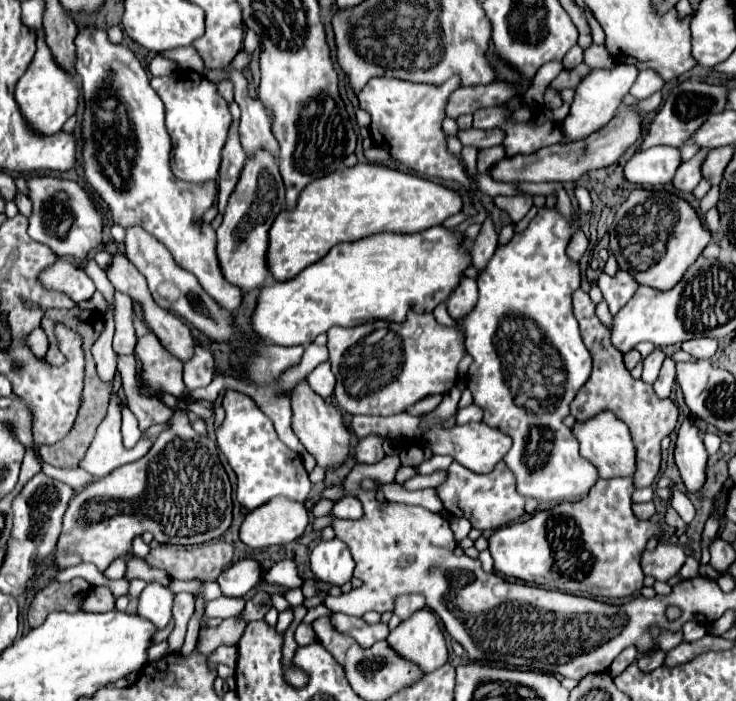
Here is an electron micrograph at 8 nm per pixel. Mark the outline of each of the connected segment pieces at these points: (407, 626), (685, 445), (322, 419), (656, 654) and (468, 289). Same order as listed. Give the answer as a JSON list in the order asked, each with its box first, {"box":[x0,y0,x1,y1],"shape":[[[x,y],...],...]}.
[{"box":[388,608,448,672],"shape":[[[428,608],[416,610],[410,618],[402,620],[388,636],[390,646],[394,646],[394,650],[398,650],[404,658],[410,658],[412,662],[418,662],[418,666],[422,666],[424,672],[434,672],[436,668],[444,666],[448,660],[448,648],[446,648],[446,640],[444,634],[440,630],[438,624],[438,616],[434,612],[430,612]]]},{"box":[674,420,708,494],"shape":[[[684,420],[678,430],[674,458],[686,490],[692,494],[700,492],[706,484],[708,452],[698,434],[698,428],[690,420]]]},{"box":[292,380,350,470],"shape":[[[306,380],[296,384],[292,390],[292,430],[298,436],[298,440],[304,444],[308,454],[314,456],[316,464],[322,466],[324,470],[338,468],[346,462],[348,452],[350,452],[350,428],[346,426],[346,420],[342,412],[338,412],[332,404],[326,404],[316,392],[310,390]]]},{"box":[636,650,664,672],"shape":[[[654,650],[654,652],[650,652],[650,654],[640,656],[636,664],[638,664],[638,668],[640,668],[642,672],[652,672],[652,670],[656,670],[658,666],[662,666],[662,662],[664,662],[664,652],[662,652],[662,650]]]},{"box":[446,276,478,320],"shape":[[[462,276],[460,284],[454,288],[450,298],[446,300],[450,316],[454,320],[458,320],[458,318],[462,318],[462,314],[468,314],[476,306],[476,298],[478,298],[476,280],[468,278],[468,276]]]}]

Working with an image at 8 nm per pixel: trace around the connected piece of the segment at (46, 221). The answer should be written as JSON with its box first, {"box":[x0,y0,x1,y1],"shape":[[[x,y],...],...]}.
{"box":[28,178,114,304],"shape":[[[30,178],[30,200],[32,200],[32,216],[30,216],[30,228],[28,234],[50,246],[60,258],[72,256],[76,260],[84,262],[84,272],[96,282],[96,288],[106,296],[110,304],[114,304],[114,288],[110,286],[110,280],[106,278],[104,270],[88,258],[88,254],[102,242],[102,220],[100,212],[96,210],[94,202],[86,194],[84,188],[80,188],[76,182],[60,180],[60,178]]]}

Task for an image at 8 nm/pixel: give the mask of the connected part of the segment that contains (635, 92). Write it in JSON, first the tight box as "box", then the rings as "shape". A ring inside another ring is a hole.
{"box":[630,70,664,100],"shape":[[[642,70],[634,82],[634,86],[630,88],[630,94],[638,100],[644,100],[648,96],[652,96],[654,92],[662,90],[664,80],[660,78],[660,74],[656,74],[654,70]]]}

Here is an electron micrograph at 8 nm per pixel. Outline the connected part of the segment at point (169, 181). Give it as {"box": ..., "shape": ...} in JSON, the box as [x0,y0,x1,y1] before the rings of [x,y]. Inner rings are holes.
{"box":[76,28,242,310],"shape":[[[84,28],[76,38],[78,58],[76,70],[82,76],[84,90],[84,118],[82,118],[82,166],[88,184],[98,192],[98,196],[108,204],[112,222],[124,228],[140,226],[154,238],[158,238],[174,256],[176,264],[192,272],[202,288],[226,310],[236,310],[242,302],[240,290],[222,278],[220,266],[216,262],[216,232],[208,222],[202,222],[202,214],[214,204],[218,194],[218,182],[208,180],[202,184],[182,182],[174,178],[170,170],[170,136],[164,126],[162,100],[154,94],[148,74],[142,68],[134,52],[124,44],[112,44],[104,30]]]}

